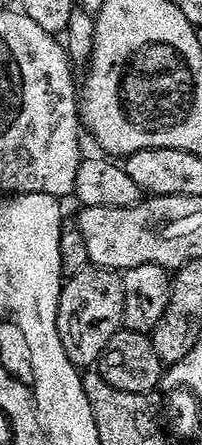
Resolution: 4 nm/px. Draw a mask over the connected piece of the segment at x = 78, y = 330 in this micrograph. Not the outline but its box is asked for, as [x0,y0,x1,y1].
[57,264,124,368]

